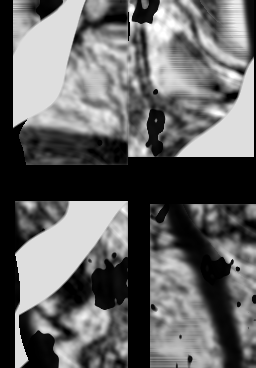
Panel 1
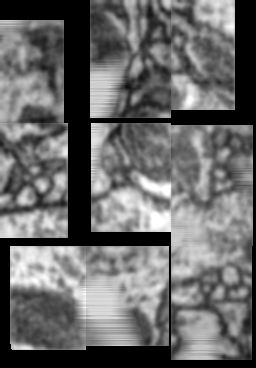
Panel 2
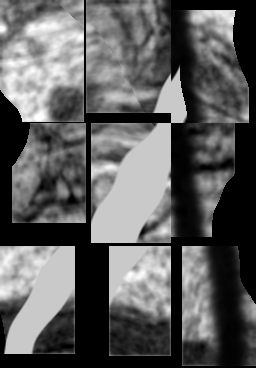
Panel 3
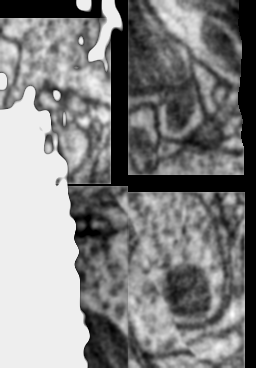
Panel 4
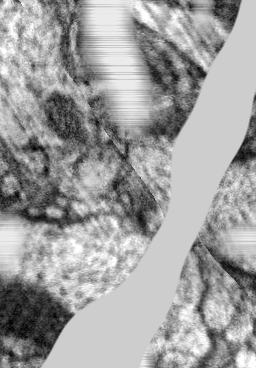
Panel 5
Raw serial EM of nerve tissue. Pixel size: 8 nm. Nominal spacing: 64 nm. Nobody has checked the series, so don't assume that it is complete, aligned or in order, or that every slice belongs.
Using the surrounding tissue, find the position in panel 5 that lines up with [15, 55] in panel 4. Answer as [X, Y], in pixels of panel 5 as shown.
[201, 259]

